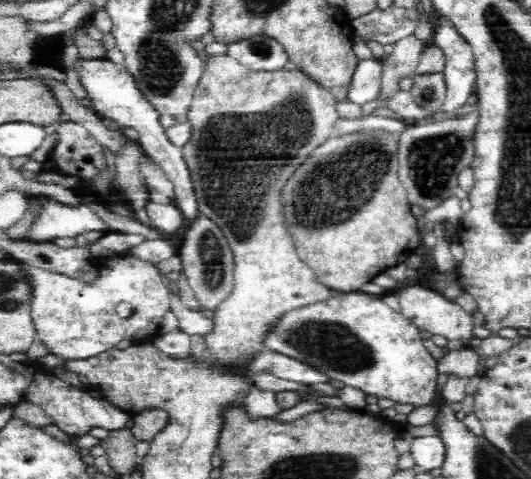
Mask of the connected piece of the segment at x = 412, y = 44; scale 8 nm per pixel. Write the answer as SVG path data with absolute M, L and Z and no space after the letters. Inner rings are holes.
M411 34L393 44L393 52L381 60L382 86L380 97L398 91L398 82L416 71L426 50L426 42Z

